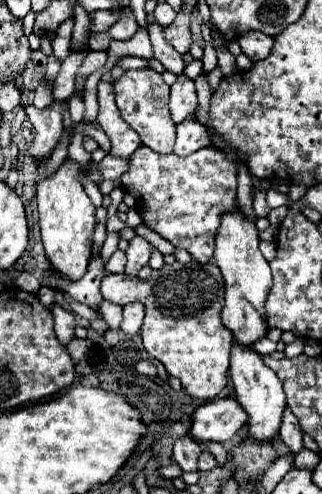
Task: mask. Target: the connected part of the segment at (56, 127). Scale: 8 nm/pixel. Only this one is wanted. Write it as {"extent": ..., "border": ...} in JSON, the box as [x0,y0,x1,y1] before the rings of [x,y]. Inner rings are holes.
{"extent":[25,100,67,160],"border":[[[59,100],[39,110],[35,106],[25,106],[25,112],[35,129],[35,140],[29,154],[39,160],[51,152],[63,134],[63,112],[67,110],[67,100]]]}

